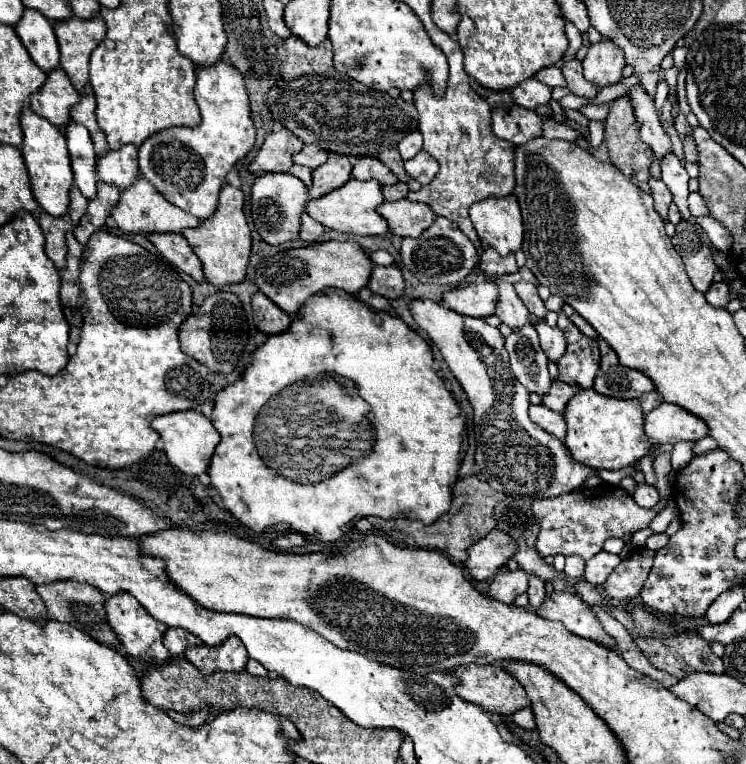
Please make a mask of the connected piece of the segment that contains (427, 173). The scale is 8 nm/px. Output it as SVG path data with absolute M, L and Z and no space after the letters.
M421 150L411 160L405 160L405 170L407 170L407 174L413 180L417 180L417 182L421 182L425 186L439 172L439 164L437 164L437 160L431 154L427 154L425 150Z

